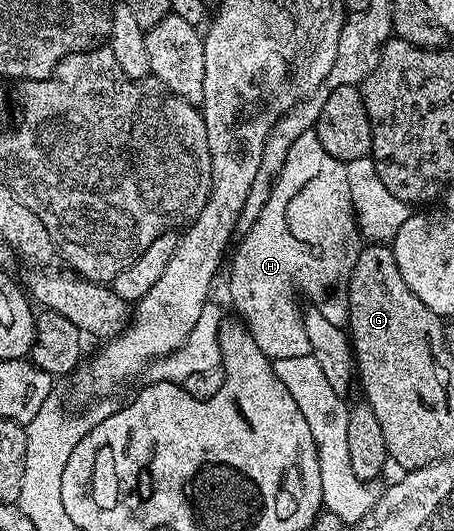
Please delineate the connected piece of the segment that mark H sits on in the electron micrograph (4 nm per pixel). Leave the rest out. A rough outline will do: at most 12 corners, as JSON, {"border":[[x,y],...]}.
{"border":[[291,145],[233,255],[236,314],[270,361],[310,354],[353,270],[345,164]]}

